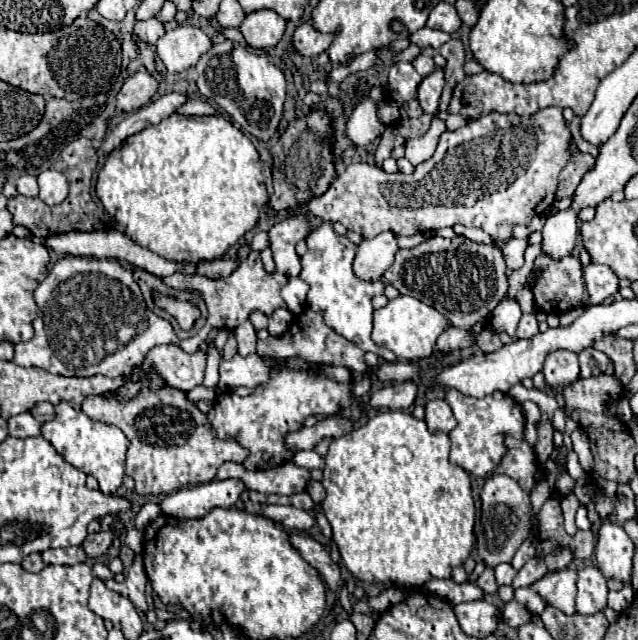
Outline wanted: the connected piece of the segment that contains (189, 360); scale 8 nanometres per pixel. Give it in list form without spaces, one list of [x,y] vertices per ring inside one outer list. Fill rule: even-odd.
[[[172,345],[154,347],[148,353],[148,363],[144,363],[144,371],[148,371],[150,367],[154,367],[154,371],[160,371],[160,375],[168,379],[170,387],[190,391],[204,381],[206,351],[200,349],[190,355]]]

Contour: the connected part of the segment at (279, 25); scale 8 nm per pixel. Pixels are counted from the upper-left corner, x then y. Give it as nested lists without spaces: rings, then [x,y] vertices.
[[[260,9],[246,15],[246,19],[240,25],[240,31],[248,41],[248,45],[258,49],[270,49],[278,45],[278,41],[284,35],[284,29],[286,21],[270,9]]]

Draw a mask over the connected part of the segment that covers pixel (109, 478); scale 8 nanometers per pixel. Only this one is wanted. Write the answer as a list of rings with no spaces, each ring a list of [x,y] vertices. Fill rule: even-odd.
[[[68,403],[56,405],[56,419],[42,425],[42,437],[48,439],[68,463],[80,467],[84,473],[94,475],[102,493],[114,493],[124,479],[124,455],[128,449],[128,439],[118,427],[108,427],[106,423],[92,421],[82,411],[68,407]]]

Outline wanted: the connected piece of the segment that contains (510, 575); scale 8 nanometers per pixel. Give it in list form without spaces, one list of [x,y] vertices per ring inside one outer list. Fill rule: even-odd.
[[[500,563],[500,565],[494,567],[494,571],[496,571],[498,585],[510,585],[512,579],[516,577],[516,573],[518,573],[510,563]]]

